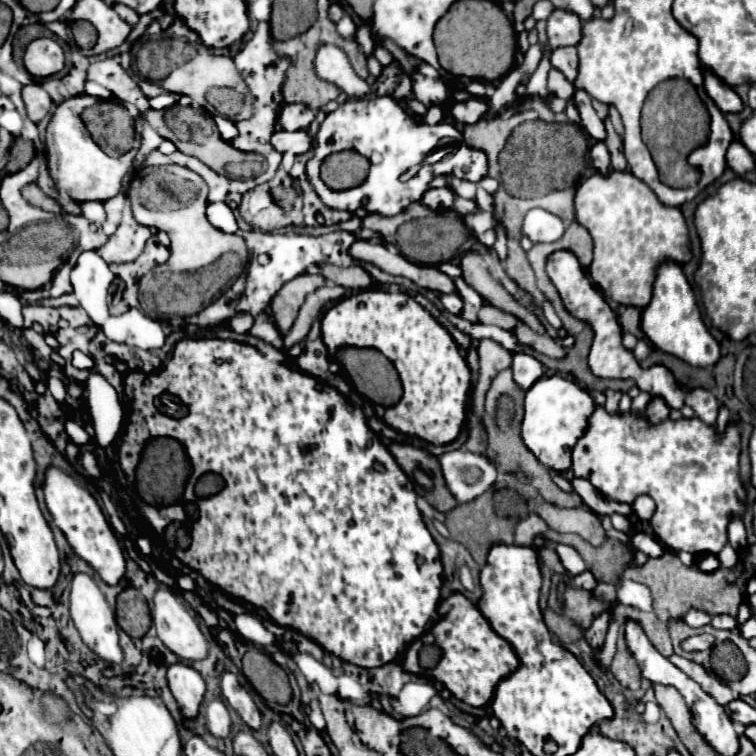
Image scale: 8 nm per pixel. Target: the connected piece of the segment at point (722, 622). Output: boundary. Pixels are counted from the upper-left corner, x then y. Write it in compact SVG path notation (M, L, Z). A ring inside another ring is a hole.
M712 617L710 625L712 625L712 627L716 627L716 629L732 631L732 629L736 629L736 627L738 627L738 621L736 621L736 619L732 619L732 617Z

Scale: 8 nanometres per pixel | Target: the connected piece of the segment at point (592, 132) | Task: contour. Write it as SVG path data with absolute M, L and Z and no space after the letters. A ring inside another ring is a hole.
M576 91L574 93L574 105L582 117L582 127L588 131L588 135L596 141L602 141L606 137L606 129L604 129L604 123L602 119L596 115L590 99L588 99L588 93L584 91Z

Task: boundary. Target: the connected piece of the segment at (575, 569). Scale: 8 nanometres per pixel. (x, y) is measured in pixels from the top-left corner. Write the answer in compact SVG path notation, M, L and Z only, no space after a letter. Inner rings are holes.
M556 545L556 551L560 555L560 561L564 565L564 569L570 573L570 575L580 575L586 571L586 565L582 561L582 557L576 553L576 549L568 547L568 545Z

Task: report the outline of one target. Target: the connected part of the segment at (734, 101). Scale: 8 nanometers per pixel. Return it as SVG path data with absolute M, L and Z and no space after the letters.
M702 67L702 75L704 75L704 89L708 93L708 97L716 103L716 107L724 113L728 111L742 111L742 101L740 97L724 83L720 81L710 69Z

